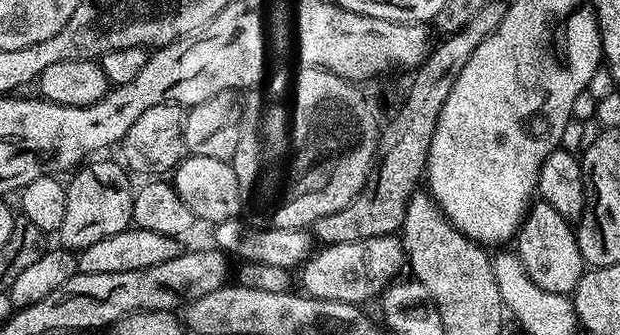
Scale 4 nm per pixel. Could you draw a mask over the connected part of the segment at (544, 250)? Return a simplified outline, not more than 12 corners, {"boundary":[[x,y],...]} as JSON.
{"boundary":[[535,201],[516,235],[522,269],[573,295],[587,269],[575,227]]}

